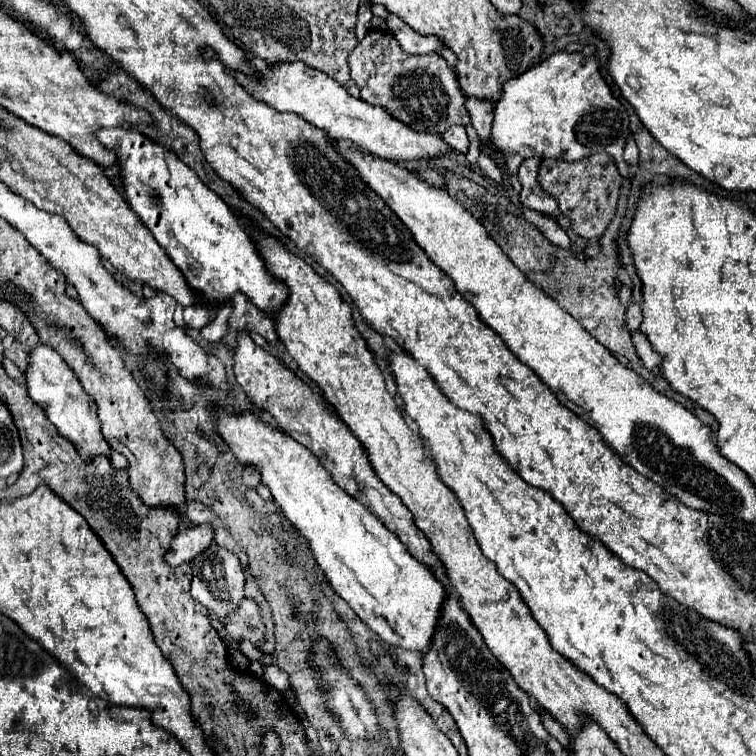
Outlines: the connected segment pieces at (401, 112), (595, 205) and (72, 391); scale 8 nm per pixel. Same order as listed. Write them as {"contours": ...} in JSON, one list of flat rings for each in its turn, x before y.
{"contours":[[[372,29,348,57,350,77,360,89,362,101,384,107,394,119,422,133,442,135,450,125,468,125,470,115,464,107,464,93,454,69,436,53,408,55,386,29]],[[596,153,574,163,562,159,542,159,538,169,538,183,558,201,560,213,570,219,572,231,576,235,584,239,598,239,616,213,622,177,610,155]],[[36,345,26,355,26,389,30,397,44,409,46,417,56,425,58,433,66,439,70,439,82,459,94,459,98,455,110,457,110,445,106,445,106,439,102,437,100,425,98,425,98,413,94,401,84,393,76,373,66,365,66,361,56,353,50,345]]]}

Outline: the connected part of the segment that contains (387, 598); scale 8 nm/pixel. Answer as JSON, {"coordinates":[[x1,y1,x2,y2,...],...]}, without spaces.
{"coordinates":[[218,411,214,415,218,417,218,433,230,445,236,459,244,465,254,465,260,469,262,481,270,487,272,497,276,499,284,517,308,539,316,563,326,573,330,587,354,609,354,613,372,631,380,635,382,641,402,649,428,651,432,647,432,637,436,633,442,605,448,595,446,587,438,581,432,569,416,561,400,543,400,539,388,529,384,529,384,525,360,501,352,499,346,491,338,489,338,485,330,481,326,469,322,469,322,465,314,461,314,455,304,449,304,445,298,445,298,441,294,441,286,433,274,431,270,425,262,423,256,413,246,411,242,415,230,415]]}

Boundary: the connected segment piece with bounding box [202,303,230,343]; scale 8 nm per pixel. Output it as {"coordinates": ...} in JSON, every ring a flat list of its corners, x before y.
{"coordinates":[[224,303,224,305,218,309,214,321,208,323,208,325,202,329,202,337,204,337,206,341,210,341,210,343,220,343,222,333,226,331,226,317,230,317,230,303]]}

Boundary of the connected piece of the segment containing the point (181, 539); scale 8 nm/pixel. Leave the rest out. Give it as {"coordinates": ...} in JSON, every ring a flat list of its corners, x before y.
{"coordinates":[[208,523,192,525,190,529,184,529,174,537,174,541,166,553,166,561,170,565,182,565,186,561,192,561,198,553,208,549,212,541,214,541,212,525,208,525]]}

